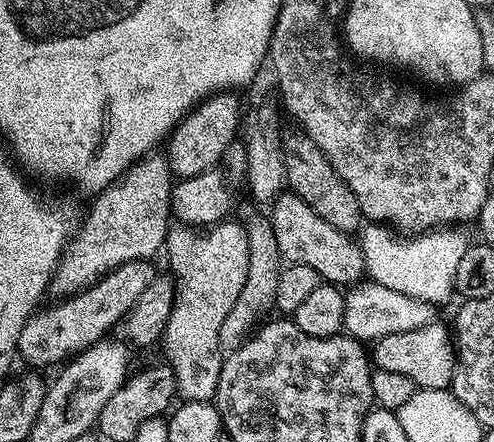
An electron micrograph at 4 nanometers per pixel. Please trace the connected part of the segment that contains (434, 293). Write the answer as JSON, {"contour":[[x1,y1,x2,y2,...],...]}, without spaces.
{"contour":[[368,222,357,242,363,248,363,264,370,282,389,285,389,289,397,289,397,293,405,293,426,303,442,305,455,295,457,261,465,257,469,246,469,239,459,231,462,230,428,229,412,234,408,238,411,240,403,243,404,236,390,226]]}

